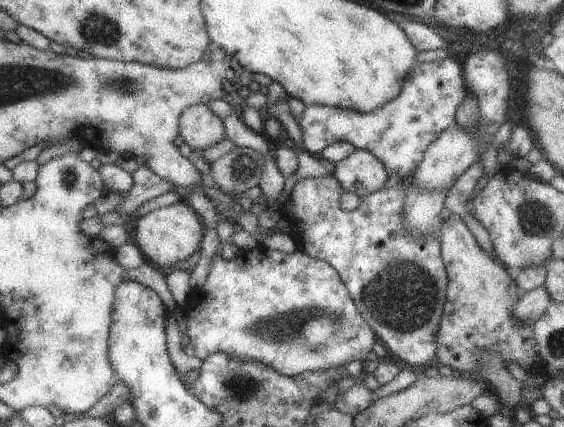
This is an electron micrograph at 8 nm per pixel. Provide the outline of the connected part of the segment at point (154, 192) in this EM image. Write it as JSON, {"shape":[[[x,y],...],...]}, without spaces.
{"shape":[[[139,166],[131,174],[132,187],[123,194],[120,203],[115,207],[115,212],[126,214],[127,217],[142,203],[175,189],[175,185],[153,174],[146,166]]]}

